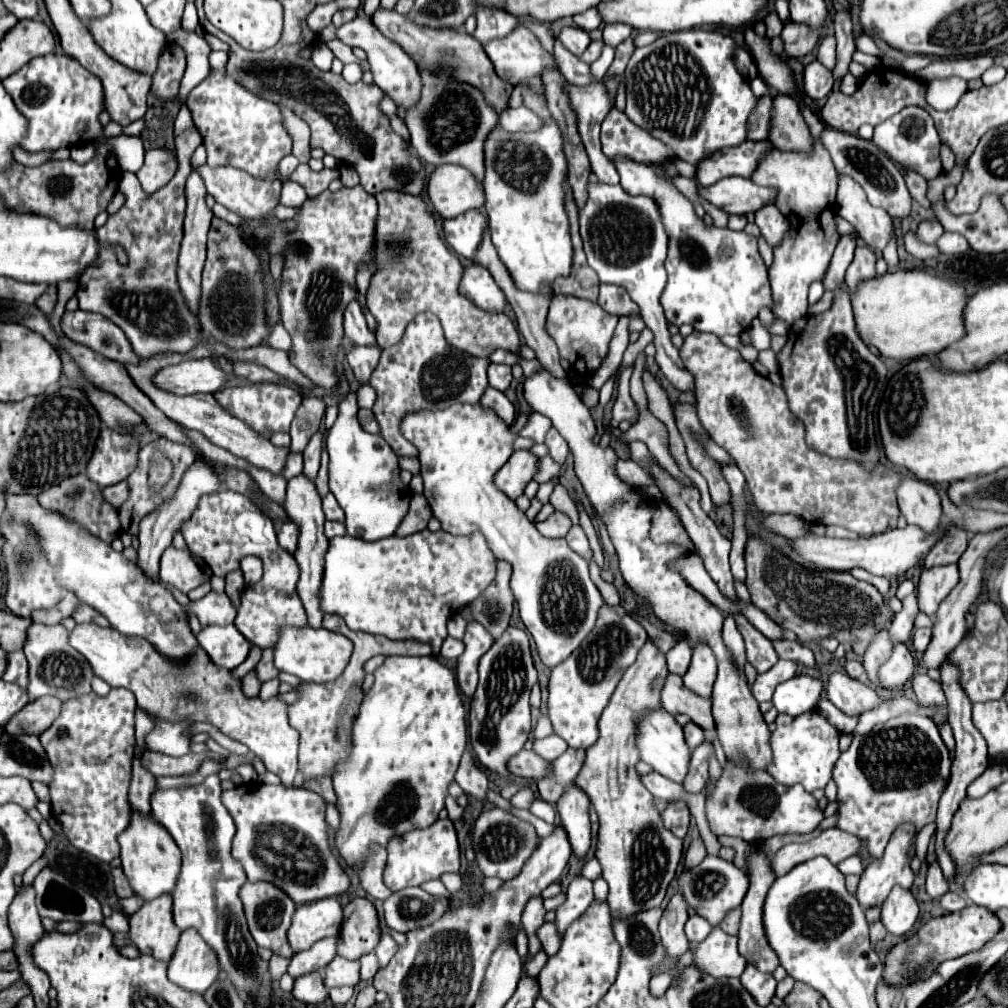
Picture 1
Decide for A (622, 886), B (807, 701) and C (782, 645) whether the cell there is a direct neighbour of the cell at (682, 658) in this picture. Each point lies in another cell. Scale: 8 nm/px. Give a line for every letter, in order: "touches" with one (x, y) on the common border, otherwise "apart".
A: touches (667, 664)
B: apart
C: apart

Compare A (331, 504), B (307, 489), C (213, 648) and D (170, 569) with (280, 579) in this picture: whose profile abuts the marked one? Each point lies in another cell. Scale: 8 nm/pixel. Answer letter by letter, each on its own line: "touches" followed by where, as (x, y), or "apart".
A: apart
B: touches (296, 589)
C: touches (242, 634)
D: touches (190, 551)

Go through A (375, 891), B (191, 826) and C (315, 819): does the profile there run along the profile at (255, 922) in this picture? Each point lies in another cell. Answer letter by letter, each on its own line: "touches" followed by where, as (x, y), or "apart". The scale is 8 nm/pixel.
A: apart
B: touches (245, 915)
C: touches (277, 887)

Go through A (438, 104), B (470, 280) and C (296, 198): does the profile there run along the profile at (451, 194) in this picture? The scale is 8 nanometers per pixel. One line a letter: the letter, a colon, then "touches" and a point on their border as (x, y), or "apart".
A: touches (466, 168)
B: apart
C: apart

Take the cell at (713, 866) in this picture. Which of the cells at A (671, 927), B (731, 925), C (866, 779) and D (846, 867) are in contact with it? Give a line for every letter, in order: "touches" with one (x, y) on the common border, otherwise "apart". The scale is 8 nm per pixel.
A: touches (684, 898)
B: touches (727, 914)
C: apart
D: apart

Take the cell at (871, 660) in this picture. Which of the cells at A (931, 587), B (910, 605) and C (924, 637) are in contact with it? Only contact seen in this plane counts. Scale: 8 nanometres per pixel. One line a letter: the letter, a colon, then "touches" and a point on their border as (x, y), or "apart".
A: apart
B: touches (889, 637)
C: apart

